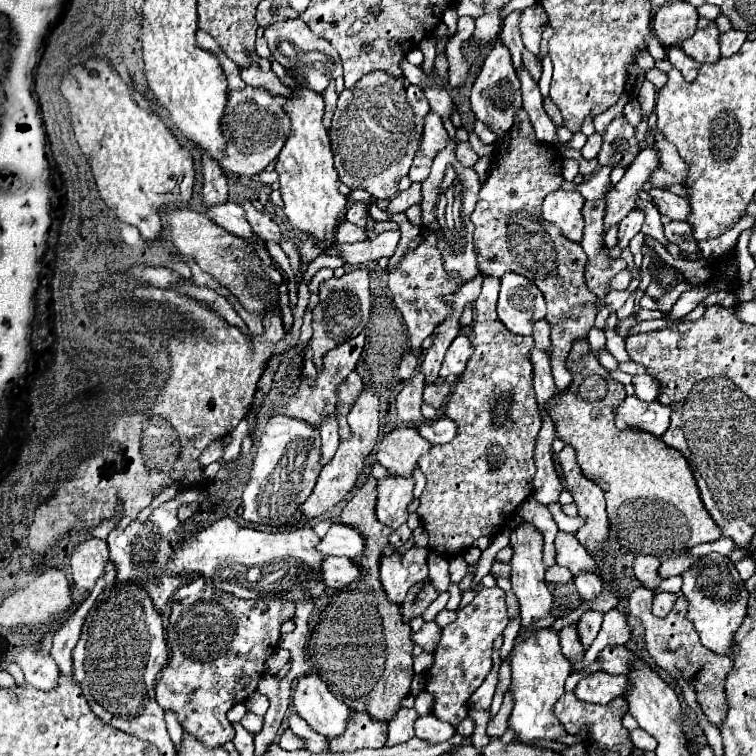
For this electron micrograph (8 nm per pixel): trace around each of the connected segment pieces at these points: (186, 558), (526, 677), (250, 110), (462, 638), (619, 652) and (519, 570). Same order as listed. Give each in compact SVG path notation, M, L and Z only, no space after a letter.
M224 516L214 524L200 528L182 542L172 544L168 574L180 576L196 572L204 576L212 588L246 600L316 600L326 590L320 578L320 562L324 556L314 550L318 542L320 538L312 528L270 534L252 528L240 528L232 518Z
M554 628L536 630L532 636L514 646L510 656L512 668L512 684L510 692L514 698L514 710L510 716L510 728L516 734L518 742L532 742L538 738L556 740L566 734L560 720L554 716L554 702L564 694L564 682L572 670L570 662L564 658L560 650L560 638Z
M246 86L244 90L228 92L228 104L220 120L222 134L226 140L226 152L220 166L226 172L238 176L254 176L260 174L280 154L290 132L288 114L284 114L282 110L284 102L284 96L274 96L264 88Z
M496 586L496 588L482 588L474 596L474 600L458 612L458 618L442 630L442 640L434 650L434 664L428 670L428 676L424 678L424 690L434 696L432 714L436 718L450 722L456 728L468 716L468 710L470 710L468 700L472 692L484 682L488 672L492 670L492 642L496 640L498 634L504 632L506 624L508 624L508 612L506 612L506 602L504 602L504 590Z
M606 646L598 656L600 670L608 674L628 674L636 660L636 654L632 654L626 646Z
M522 522L516 530L510 534L510 546L514 550L514 556L510 560L512 566L512 590L520 602L520 618L522 618L522 628L528 628L532 622L546 618L552 614L552 594L548 592L544 584L544 564L542 564L542 532L532 526L530 522Z

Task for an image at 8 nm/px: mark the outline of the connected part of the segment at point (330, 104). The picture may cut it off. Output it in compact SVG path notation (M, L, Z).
M330 80L328 88L322 92L324 100L326 100L326 108L324 108L324 126L328 128L330 126L330 120L332 120L332 114L336 110L336 100L338 100L338 94L334 90L334 80Z

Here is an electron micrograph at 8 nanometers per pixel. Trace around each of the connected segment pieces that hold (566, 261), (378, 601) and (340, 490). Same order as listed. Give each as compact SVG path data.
M518 110L512 130L510 130L510 142L508 148L500 148L492 152L492 164L490 164L490 172L488 178L480 190L476 208L472 212L472 222L476 226L474 230L474 248L478 252L478 266L482 274L492 274L492 276L502 276L504 272L516 272L526 276L528 280L532 280L540 292L546 298L546 322L550 324L550 340L552 340L552 348L550 348L550 366L552 366L552 376L556 382L558 392L564 392L570 382L572 382L572 374L564 368L568 350L572 348L574 340L580 336L588 336L590 328L594 326L594 318L596 318L596 308L594 308L594 300L596 296L588 290L586 280L584 280L584 266L588 262L582 246L578 242L572 242L568 238L564 238L560 234L560 228L552 222L546 222L544 216L540 214L540 206L544 202L544 198L558 190L562 186L564 178L562 178L562 152L558 150L556 144L546 144L546 142L538 142L532 130L532 124L528 122L528 114L524 114L524 110Z
M370 478L362 488L356 490L352 500L342 510L342 524L348 524L348 526L360 530L360 534L364 534L364 554L360 554L360 558L354 558L356 564L360 566L362 578L344 586L344 590L342 590L344 596L340 596L340 610L322 610L320 612L320 618L324 624L324 642L314 642L316 636L312 636L310 660L316 666L318 676L332 690L332 694L336 694L336 698L346 702L346 706L350 706L352 710L358 710L358 712L368 712L372 718L388 722L400 708L400 700L410 694L410 682L414 676L414 670L412 670L412 646L414 644L410 640L410 632L412 632L410 624L406 624L402 620L400 606L386 598L382 584L380 584L378 562L380 562L384 546L388 544L388 536L392 534L392 528L378 522L374 508L376 508L376 478Z
M364 388L362 394L358 394L356 402L352 404L352 408L348 412L348 424L350 424L352 436L348 440L340 442L340 448L338 448L336 456L332 458L332 462L320 470L320 478L318 478L312 494L308 496L308 500L302 506L306 518L318 518L324 512L328 512L330 508L334 508L356 484L358 472L364 466L364 458L372 452L376 438L378 438L378 394L374 392L374 388Z

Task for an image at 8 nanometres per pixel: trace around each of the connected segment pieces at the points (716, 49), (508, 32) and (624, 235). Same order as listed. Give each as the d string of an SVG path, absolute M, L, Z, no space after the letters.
M708 24L704 30L696 30L696 34L682 42L680 46L690 58L700 64L712 64L720 60L720 46L718 46L718 30L714 24Z
M510 12L510 14L504 18L502 32L500 32L500 40L502 40L502 42L508 46L508 50L512 52L514 68L520 68L520 66L522 66L522 50L524 50L518 24L520 24L520 12Z
M632 210L624 222L620 222L620 232L618 232L618 244L614 248L610 248L608 252L612 254L612 258L620 258L622 250L630 244L630 240L640 232L644 222L644 214L640 210Z

